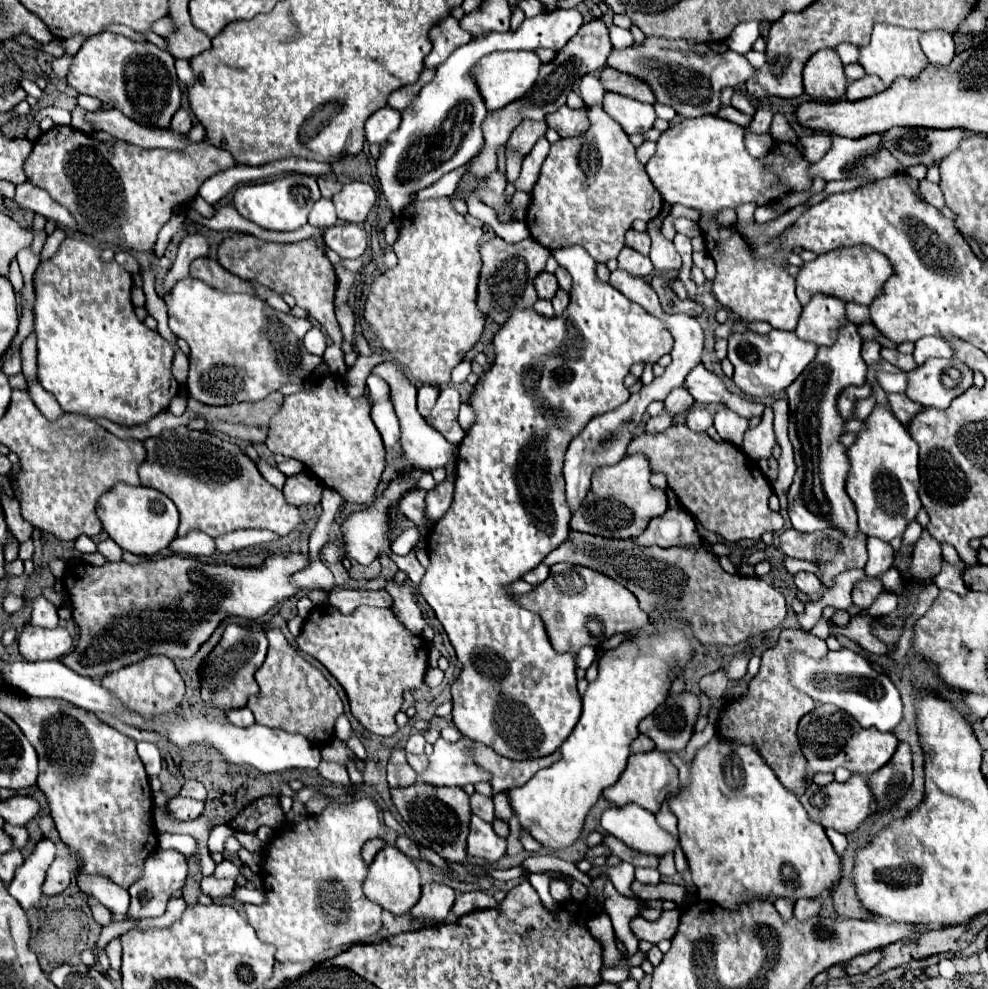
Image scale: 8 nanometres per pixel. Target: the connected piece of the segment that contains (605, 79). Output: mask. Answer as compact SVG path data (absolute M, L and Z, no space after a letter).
M611 66L603 68L603 72L601 72L601 84L609 92L625 94L625 96L631 96L631 98L635 98L639 102L655 104L655 92L653 92L653 88L645 80L629 76L625 72L617 72Z

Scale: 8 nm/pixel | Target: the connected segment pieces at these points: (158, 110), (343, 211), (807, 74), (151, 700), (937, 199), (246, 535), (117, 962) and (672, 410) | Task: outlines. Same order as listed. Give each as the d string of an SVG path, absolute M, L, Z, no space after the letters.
M101 32L85 40L79 52L73 56L67 82L79 94L95 96L103 104L121 110L125 116L141 124L167 128L181 102L181 88L173 64L175 58L151 42L143 44L121 34Z
M349 182L333 196L337 216L343 222L365 222L375 200L375 190L363 182Z
M817 50L803 68L803 86L809 96L837 100L845 94L847 80L843 74L843 64L835 50Z
M147 656L145 660L137 664L129 664L117 672L107 674L101 684L109 688L119 700L123 700L125 706L133 708L133 712L145 718L153 718L153 716L171 712L183 700L183 694L185 694L183 678L179 670L175 668L173 660L167 656Z
M921 180L919 192L921 192L921 196L923 196L931 206L935 206L935 208L939 208L939 210L945 208L945 198L943 198L943 192L941 192L939 184L933 184L933 182L929 182L929 180Z
M235 530L229 534L223 534L215 540L217 550L223 554L235 552L235 550L243 550L243 548L251 548L251 546L261 546L261 544L269 544L279 540L279 536L275 532L269 530Z
M119 938L113 939L105 948L110 961L110 967L120 971L122 963L122 946Z
M685 386L675 388L667 398L665 398L665 410L669 410L669 414L673 416L683 416L687 410L691 410L695 404L693 396L689 394L689 390Z

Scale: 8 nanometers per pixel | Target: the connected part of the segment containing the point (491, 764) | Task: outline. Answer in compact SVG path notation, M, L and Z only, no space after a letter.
M473 742L473 746L469 748L469 754L477 762L477 766L481 766L483 770L487 770L491 774L489 784L493 788L493 796L503 790L511 790L511 788L527 784L527 780L531 780L539 770L549 768L561 756L561 752L553 752L543 758L509 760L505 756L499 756L493 748L489 748L481 742Z

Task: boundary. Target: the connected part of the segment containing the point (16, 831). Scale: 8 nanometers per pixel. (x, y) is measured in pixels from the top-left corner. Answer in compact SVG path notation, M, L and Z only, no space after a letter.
M5 824L5 832L9 832L9 836L13 836L13 840L17 840L17 848L23 848L27 844L27 828L25 826L15 826L15 824Z

